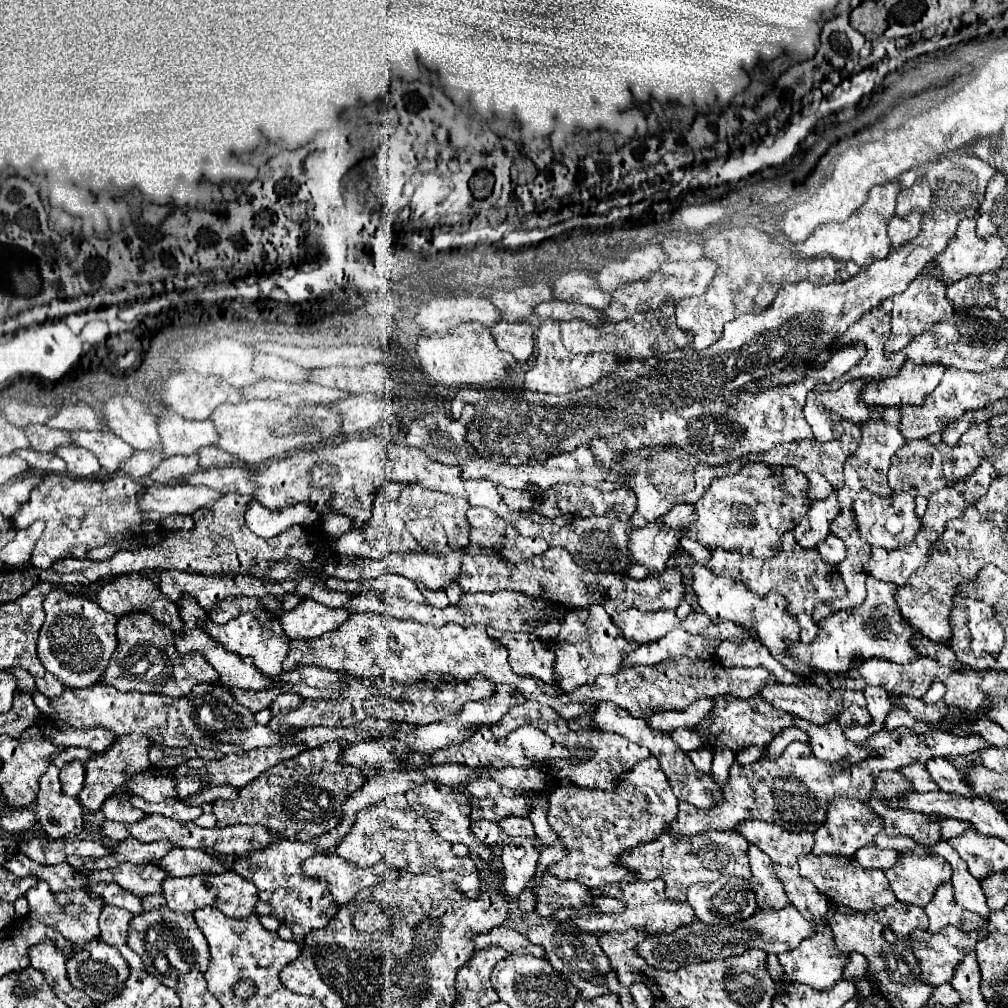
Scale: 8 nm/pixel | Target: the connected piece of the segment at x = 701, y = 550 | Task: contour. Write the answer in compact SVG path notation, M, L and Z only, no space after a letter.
M686 536L682 538L682 544L680 544L684 550L688 550L690 554L694 554L694 558L696 558L696 562L698 564L704 564L706 566L706 562L708 562L708 558L710 558L710 552L708 552L708 548L704 548L704 546L700 546L700 544L694 544L694 542L690 542Z

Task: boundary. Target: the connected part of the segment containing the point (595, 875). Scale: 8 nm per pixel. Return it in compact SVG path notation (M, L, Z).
M654 756L626 770L618 776L614 786L606 790L582 788L566 778L558 780L548 800L548 824L566 846L566 858L550 864L548 872L560 880L578 880L588 888L632 882L636 878L616 864L616 856L640 842L656 840L666 824L676 818L676 812L678 798Z

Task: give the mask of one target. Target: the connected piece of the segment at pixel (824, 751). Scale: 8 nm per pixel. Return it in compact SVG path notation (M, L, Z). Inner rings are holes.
M794 716L794 726L806 732L808 746L812 748L812 754L818 760L858 764L870 756L870 748L850 742L844 736L842 726L838 722L828 722L828 724L818 726L818 724L812 724L810 720L802 720Z

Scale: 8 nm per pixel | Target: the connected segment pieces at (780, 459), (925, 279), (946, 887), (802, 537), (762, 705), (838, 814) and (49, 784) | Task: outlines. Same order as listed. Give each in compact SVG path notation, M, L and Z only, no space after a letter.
M843 418L840 420L841 425L844 425L844 431L846 434L842 434L840 438L836 440L830 440L830 442L818 442L818 440L800 440L800 442L792 442L792 444L780 444L776 448L772 448L770 452L766 454L760 454L758 460L760 462L766 462L766 464L772 464L772 466L794 466L798 468L800 472L808 474L808 472L820 472L824 476L830 478L830 484L840 490L840 484L844 484L843 466L848 456L852 456L856 452L856 444L860 440L858 436L858 430L860 427L852 424L848 420Z
M918 276L908 284L908 288L892 298L892 334L888 338L888 344L884 348L884 354L890 358L890 354L902 350L902 340L908 344L916 336L920 336L924 330L934 328L938 322L946 320L948 314L954 312L952 302L946 298L946 282L936 276Z
M946 882L942 884L934 898L926 904L924 908L930 924L928 924L928 932L936 934L940 932L944 926L952 924L964 932L970 932L972 928L978 928L982 924L986 924L984 918L980 918L978 914L974 912L968 912L968 910L962 910L954 904L954 892L952 892L952 884Z
M836 492L826 500L812 500L812 508L808 514L800 520L800 524L794 528L796 542L804 550L814 550L820 542L826 540L830 534L828 526L838 516L838 502Z
M716 696L714 698L714 706L712 710L706 714L708 720L712 720L712 724L706 726L704 732L704 746L706 748L714 748L714 746L726 746L732 750L744 750L748 746L768 746L772 742L772 738L788 724L790 716L770 708L770 704L766 704L764 700L760 700L758 696L752 698L734 698L734 696Z
M834 800L826 812L826 820L820 828L813 833L814 846L812 854L841 854L842 856L853 856L862 846L874 844L874 838L878 832L884 830L884 820L876 816L876 812L868 804L852 802L852 800Z
M48 766L48 770L42 774L40 778L40 790L38 790L38 812L36 818L42 824L42 828L46 830L46 834L50 838L66 838L72 834L80 834L82 832L82 806L76 798L70 798L62 792L60 786L60 770L56 766Z

